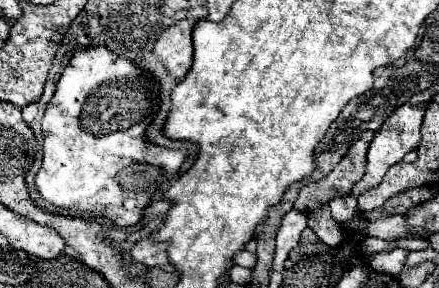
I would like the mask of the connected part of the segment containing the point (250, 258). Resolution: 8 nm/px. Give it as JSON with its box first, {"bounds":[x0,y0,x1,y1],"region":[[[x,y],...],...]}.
{"bounds":[233,249,256,269],"region":[[[243,249],[243,251],[239,251],[239,255],[235,255],[233,258],[233,263],[236,265],[240,265],[245,268],[253,269],[256,262],[256,255],[253,253],[249,253],[249,251]]]}

